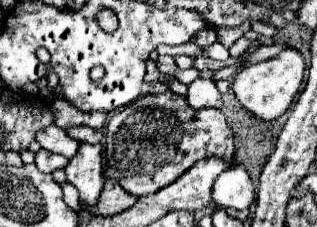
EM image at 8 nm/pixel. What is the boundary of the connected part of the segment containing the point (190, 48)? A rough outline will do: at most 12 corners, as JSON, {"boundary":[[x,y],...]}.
{"boundary":[[192,42],[178,46],[156,46],[158,54],[170,56],[203,55],[202,48]]}

